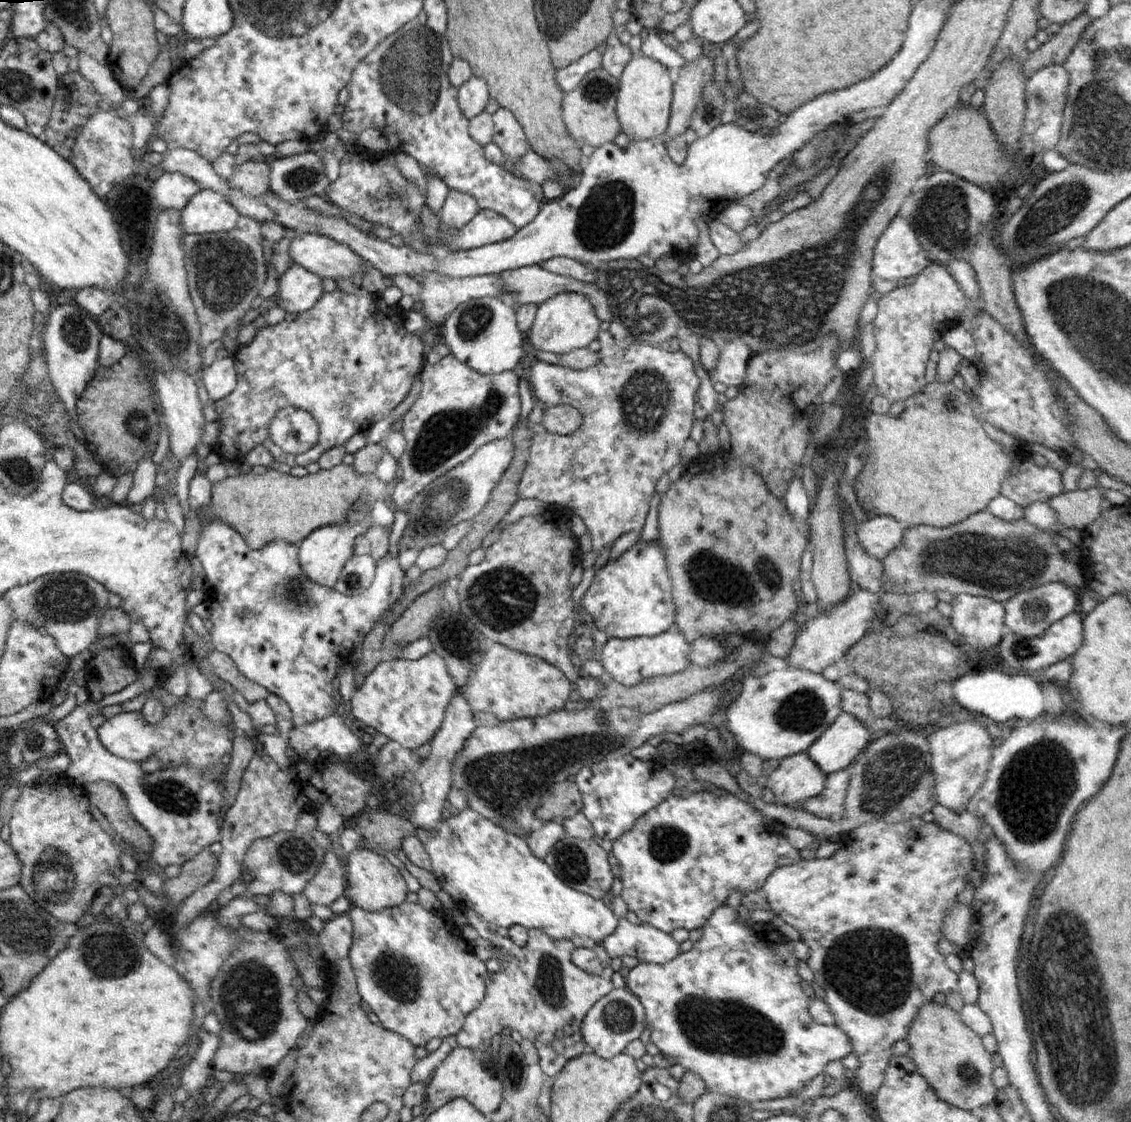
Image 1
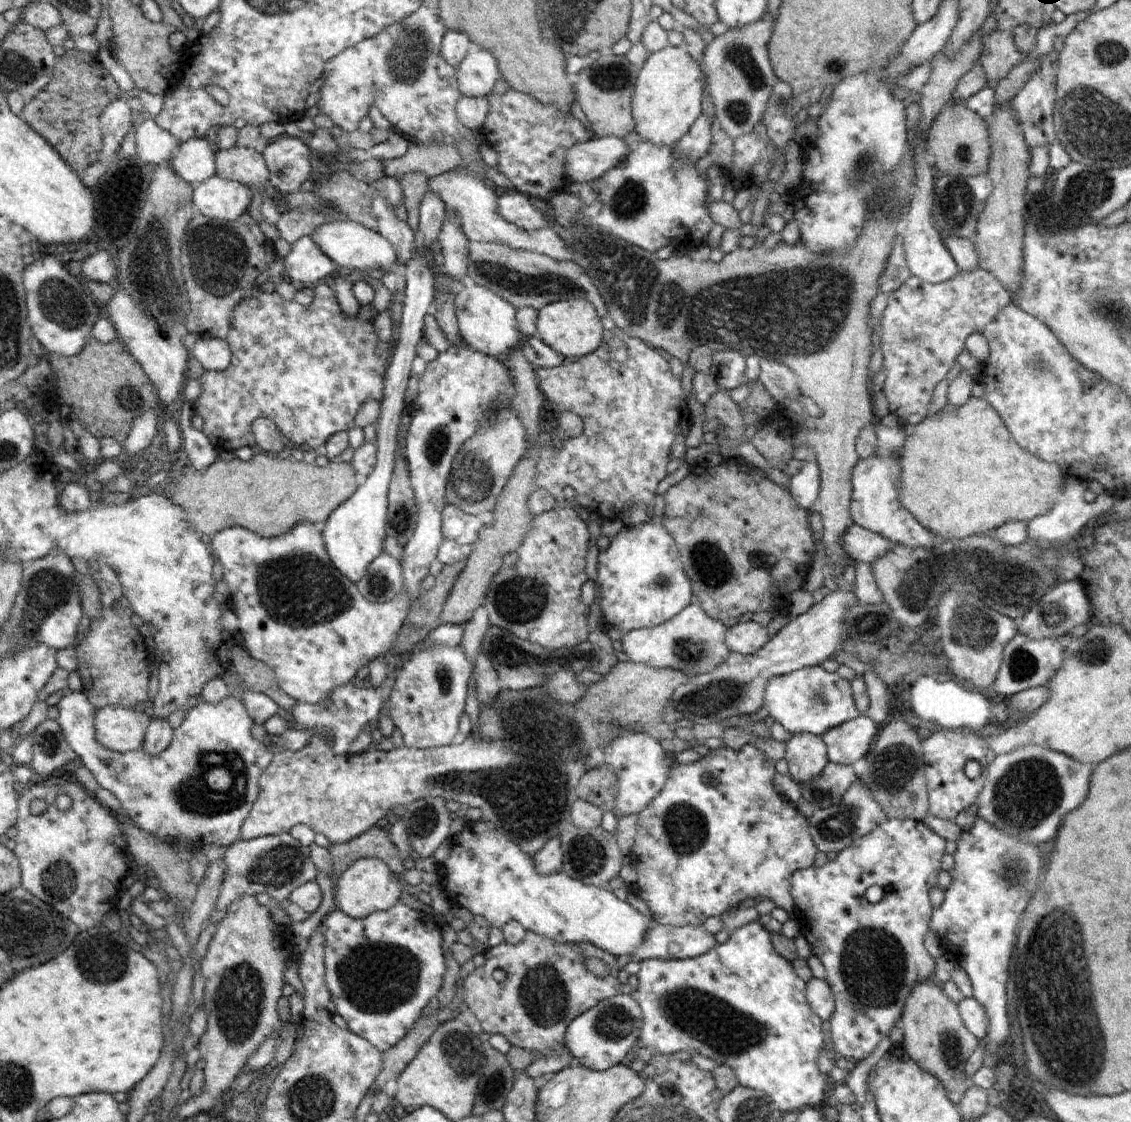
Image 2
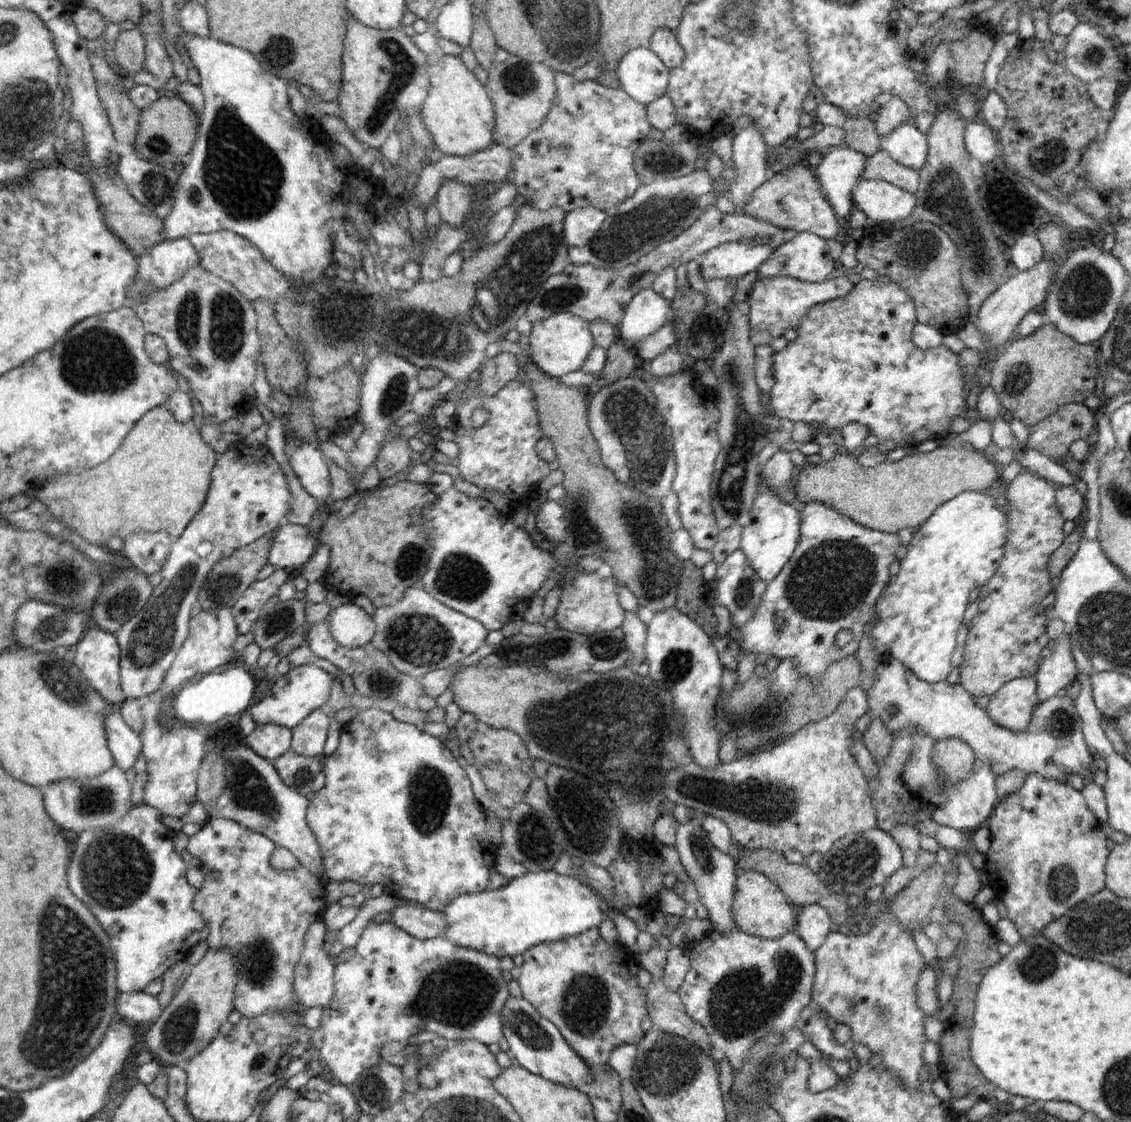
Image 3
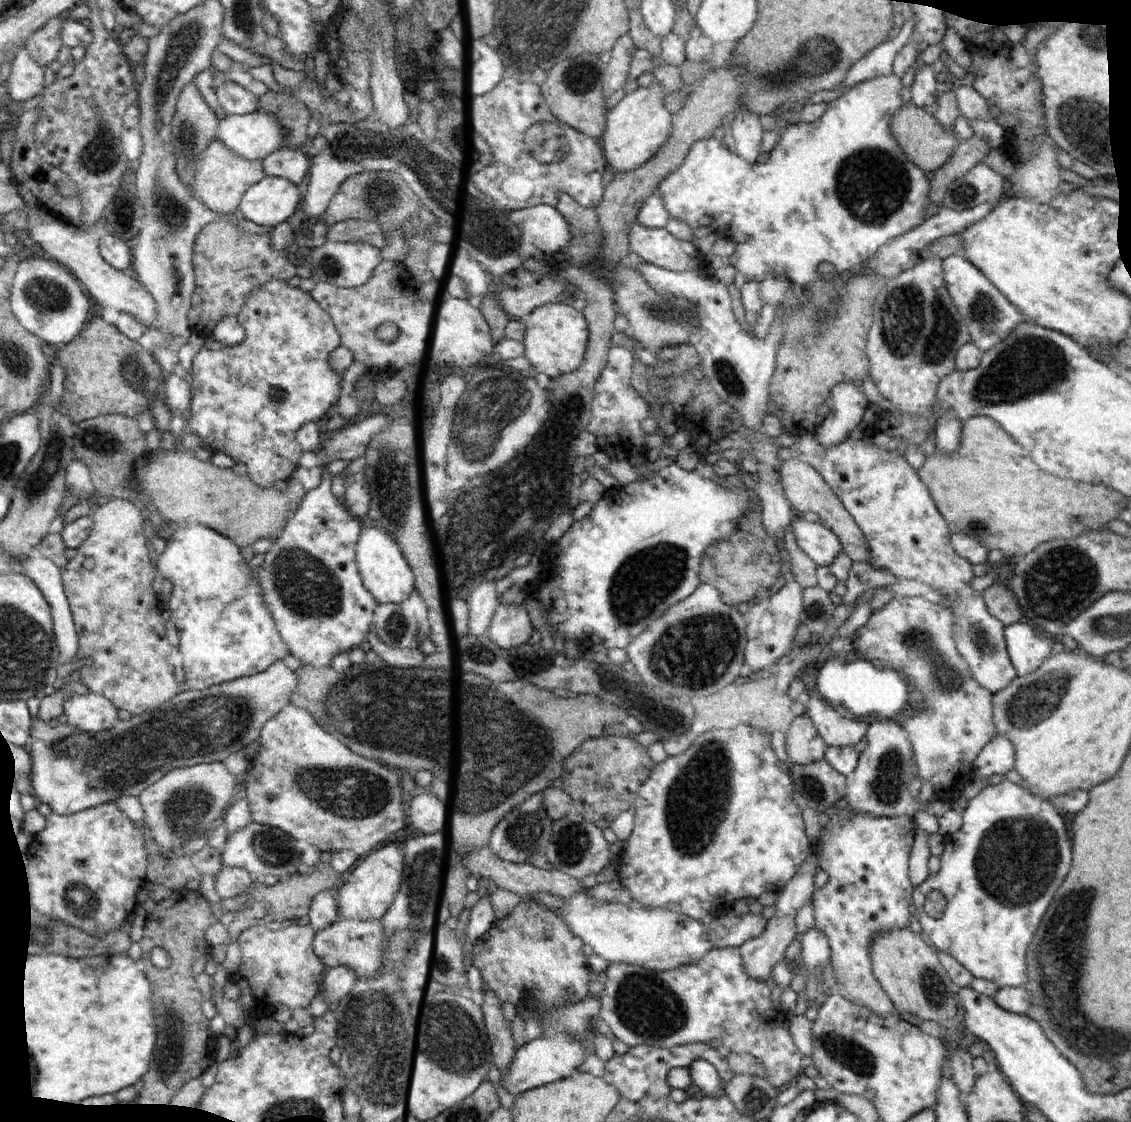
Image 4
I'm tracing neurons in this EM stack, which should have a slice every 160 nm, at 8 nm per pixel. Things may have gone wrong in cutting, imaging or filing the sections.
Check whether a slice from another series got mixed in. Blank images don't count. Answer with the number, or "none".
none

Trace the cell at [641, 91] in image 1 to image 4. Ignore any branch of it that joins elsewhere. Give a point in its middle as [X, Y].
[639, 127]

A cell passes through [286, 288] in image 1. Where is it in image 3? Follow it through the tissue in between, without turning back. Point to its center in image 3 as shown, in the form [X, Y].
[804, 258]

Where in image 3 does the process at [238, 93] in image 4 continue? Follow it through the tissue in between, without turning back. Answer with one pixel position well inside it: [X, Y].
[886, 117]

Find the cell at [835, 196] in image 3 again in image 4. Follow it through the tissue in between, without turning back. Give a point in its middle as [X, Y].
[287, 163]

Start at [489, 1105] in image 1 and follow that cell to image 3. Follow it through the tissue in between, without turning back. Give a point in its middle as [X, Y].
[675, 1082]

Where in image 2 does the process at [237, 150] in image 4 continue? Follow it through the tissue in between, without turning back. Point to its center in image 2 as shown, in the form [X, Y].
[194, 160]

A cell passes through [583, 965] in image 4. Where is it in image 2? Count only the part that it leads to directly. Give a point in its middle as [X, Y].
[531, 992]

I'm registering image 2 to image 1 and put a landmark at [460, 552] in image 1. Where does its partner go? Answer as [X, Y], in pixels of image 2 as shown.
[478, 547]

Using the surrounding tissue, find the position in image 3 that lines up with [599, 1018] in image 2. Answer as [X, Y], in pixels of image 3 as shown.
[531, 1018]

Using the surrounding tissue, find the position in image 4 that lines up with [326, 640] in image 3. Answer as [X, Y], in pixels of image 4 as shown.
[785, 648]

